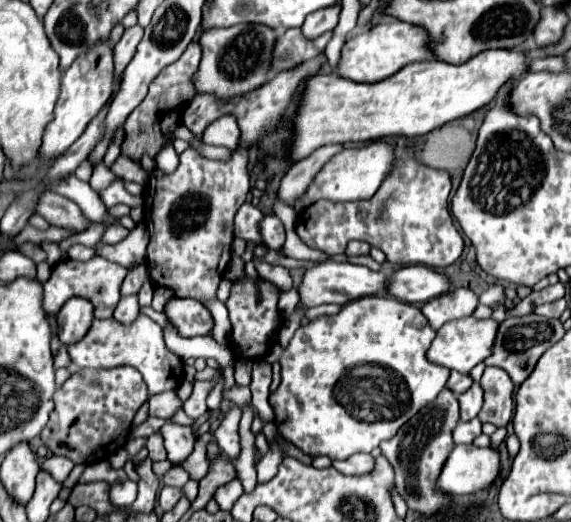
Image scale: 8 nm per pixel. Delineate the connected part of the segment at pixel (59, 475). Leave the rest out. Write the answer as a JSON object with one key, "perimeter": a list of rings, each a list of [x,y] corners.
{"perimeter":[[[52,455],[52,457],[44,459],[44,463],[42,463],[42,471],[50,473],[58,483],[64,483],[64,479],[70,475],[72,467],[74,467],[74,463],[60,455]]]}

